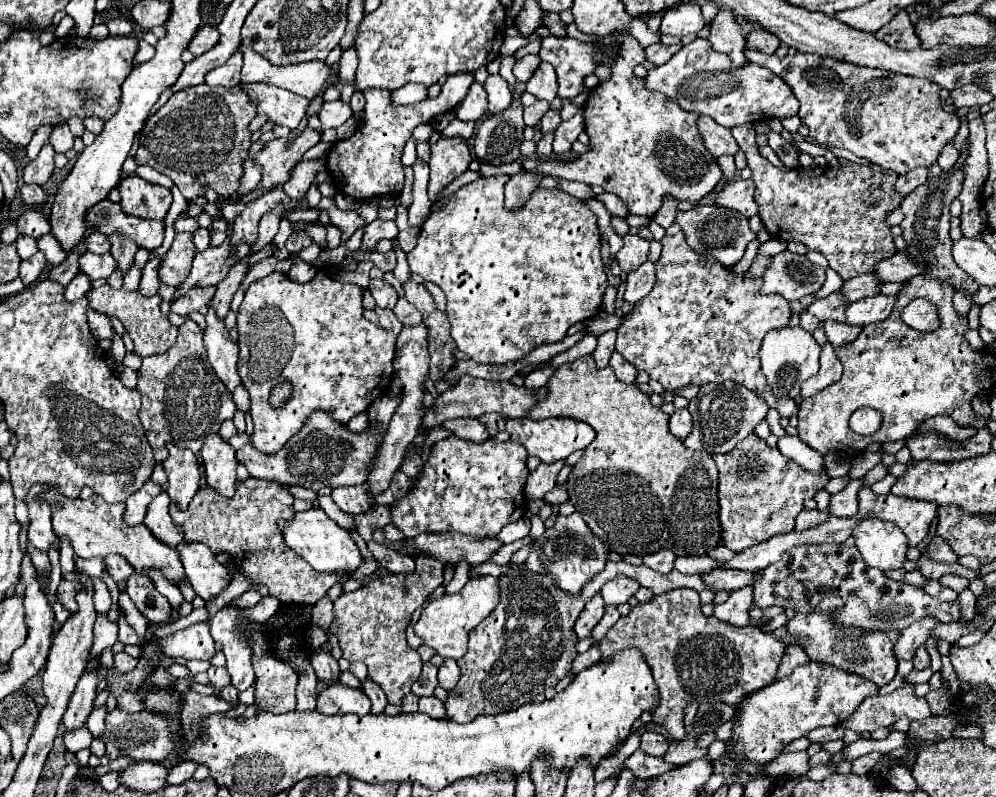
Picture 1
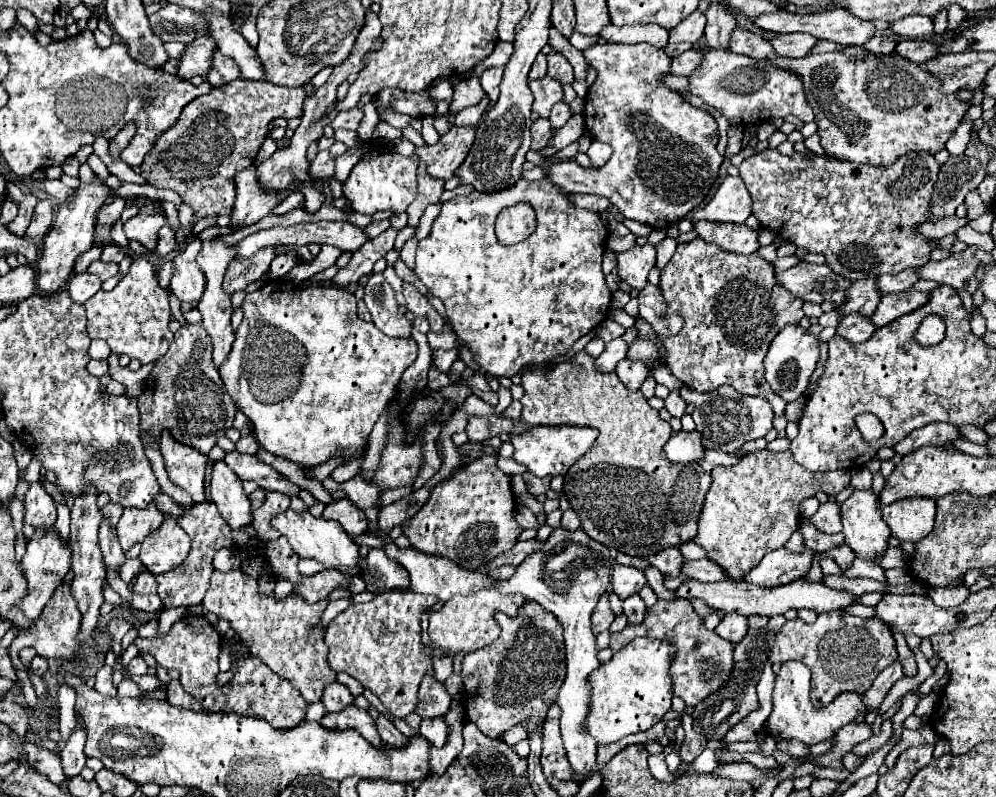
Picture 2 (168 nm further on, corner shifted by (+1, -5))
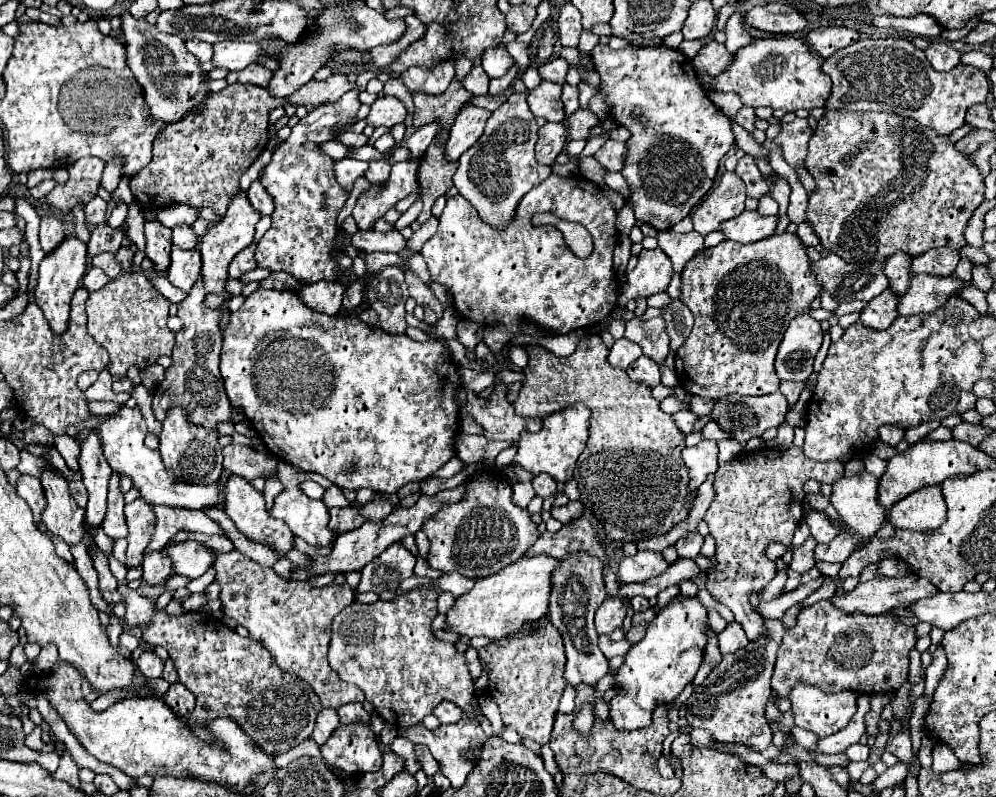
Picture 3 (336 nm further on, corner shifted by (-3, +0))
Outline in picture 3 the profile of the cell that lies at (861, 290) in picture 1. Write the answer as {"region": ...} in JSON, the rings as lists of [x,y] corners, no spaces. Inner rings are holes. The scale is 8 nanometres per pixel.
{"region":[[[934,248],[914,258],[912,272],[914,274],[938,274],[938,276],[950,276],[954,268],[958,266],[960,250],[954,248]]]}

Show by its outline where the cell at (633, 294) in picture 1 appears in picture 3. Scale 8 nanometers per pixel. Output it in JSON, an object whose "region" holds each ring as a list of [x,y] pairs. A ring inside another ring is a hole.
{"region":[[[674,300],[670,306],[664,308],[662,318],[666,320],[666,330],[670,336],[670,352],[676,354],[676,350],[686,342],[692,332],[692,314],[680,300]]]}

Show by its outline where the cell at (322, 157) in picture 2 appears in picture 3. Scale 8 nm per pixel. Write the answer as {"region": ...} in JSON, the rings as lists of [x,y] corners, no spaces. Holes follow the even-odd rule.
{"region":[[[344,158],[344,160],[336,160],[334,170],[336,170],[338,184],[344,186],[344,190],[352,192],[352,184],[360,176],[364,176],[364,172],[368,170],[368,162],[360,162],[360,160],[354,160],[354,158]]]}

